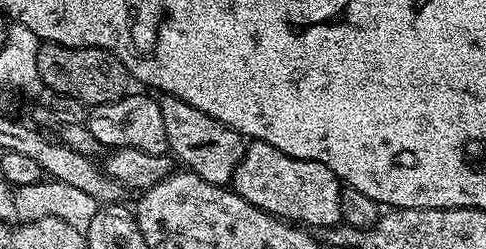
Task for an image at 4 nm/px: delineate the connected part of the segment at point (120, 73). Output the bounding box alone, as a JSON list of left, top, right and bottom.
[39,42,131,108]

